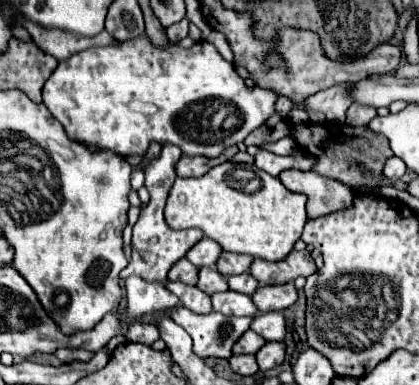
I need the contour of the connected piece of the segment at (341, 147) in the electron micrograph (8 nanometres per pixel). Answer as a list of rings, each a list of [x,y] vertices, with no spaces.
[[[275,113],[271,119],[267,119],[267,123],[259,131],[253,133],[253,137],[259,137],[261,143],[275,143],[285,135],[291,135],[301,149],[307,149],[307,153],[317,157],[317,171],[321,175],[333,177],[349,187],[357,187],[357,185],[379,187],[377,179],[365,179],[353,161],[367,165],[373,173],[381,173],[385,161],[393,155],[387,143],[387,137],[373,133],[369,127],[349,127],[349,125],[337,125],[337,123],[303,123],[289,129],[289,123],[279,113]]]

